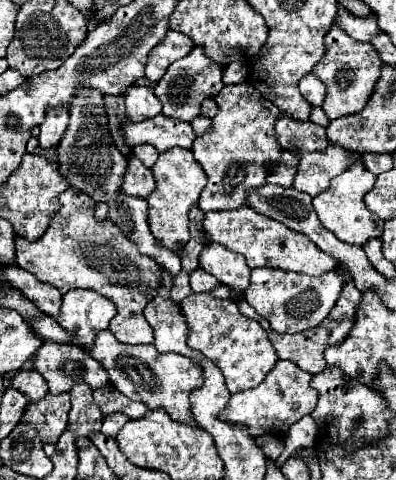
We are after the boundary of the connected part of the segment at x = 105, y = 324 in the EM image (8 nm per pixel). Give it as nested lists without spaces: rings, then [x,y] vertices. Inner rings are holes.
[[[71,289],[63,295],[63,305],[57,315],[57,323],[73,337],[77,347],[89,349],[97,333],[109,329],[109,321],[115,317],[115,305],[97,295],[95,291]]]

